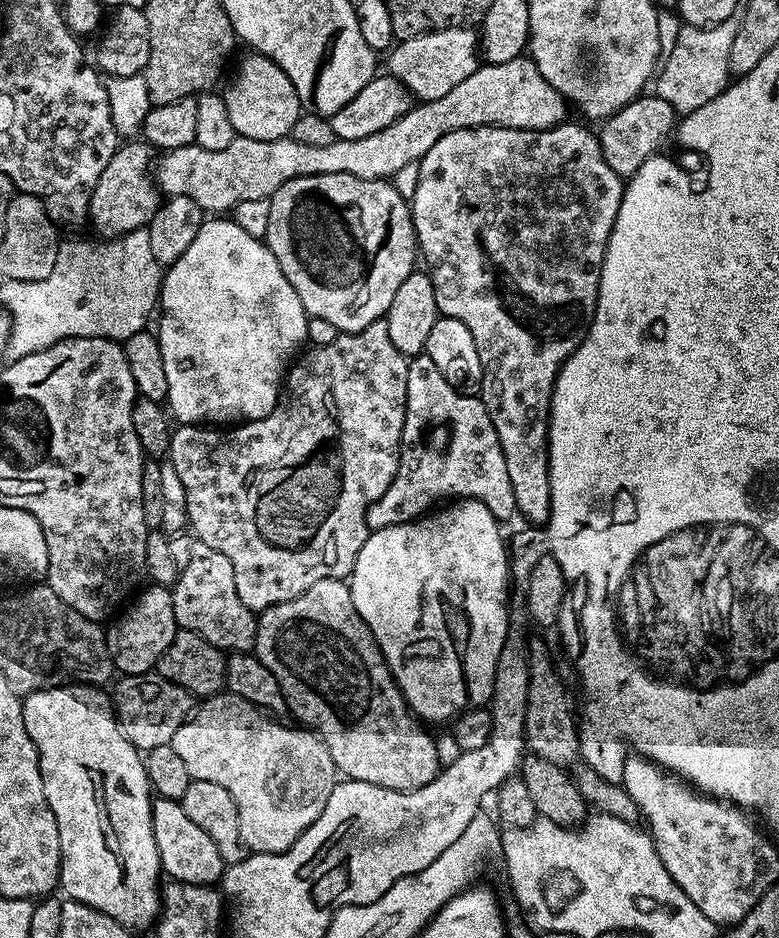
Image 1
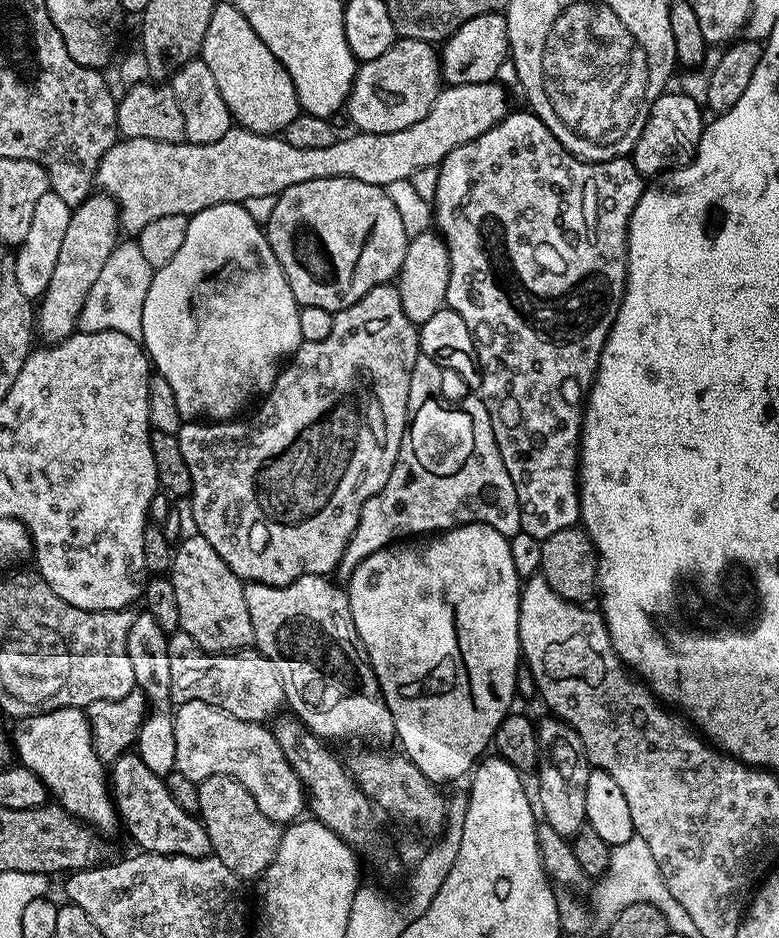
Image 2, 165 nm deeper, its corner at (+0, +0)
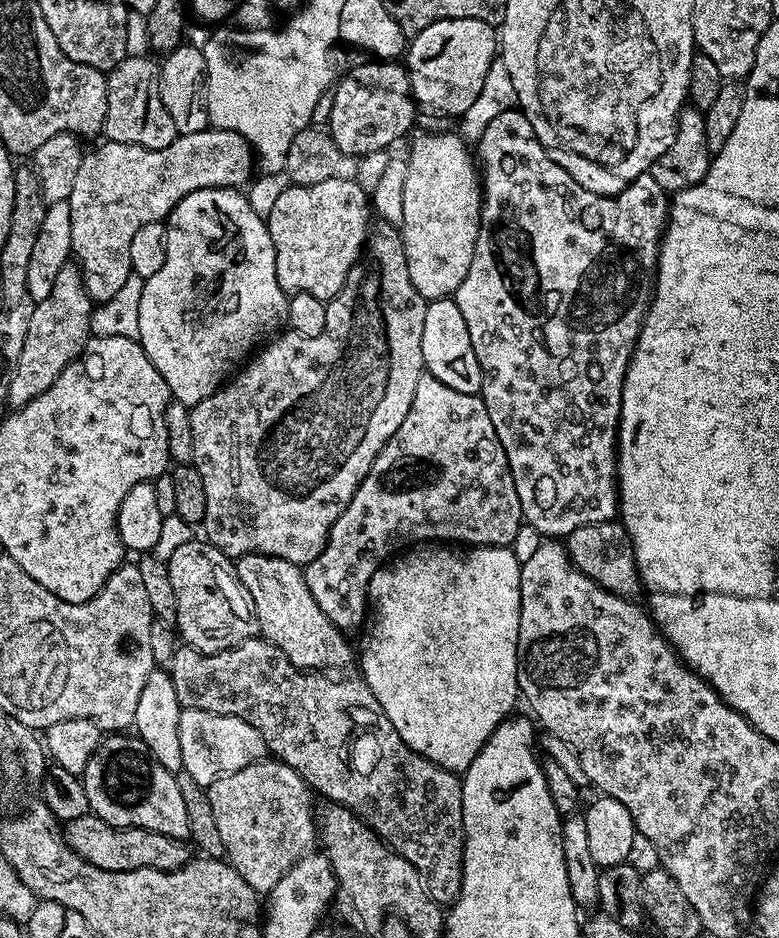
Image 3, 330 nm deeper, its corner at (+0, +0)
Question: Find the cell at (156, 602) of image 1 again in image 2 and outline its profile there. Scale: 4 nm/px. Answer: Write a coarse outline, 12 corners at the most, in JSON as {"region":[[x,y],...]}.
{"region":[[147,610],[127,650],[149,702],[136,753],[166,778],[177,758],[168,636]]}

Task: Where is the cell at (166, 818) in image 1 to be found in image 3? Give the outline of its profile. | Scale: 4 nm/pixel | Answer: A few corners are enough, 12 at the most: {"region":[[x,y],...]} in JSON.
{"region":[[136,734],[101,739],[82,779],[110,826],[189,839],[176,773]]}

